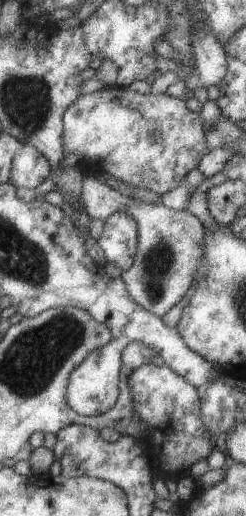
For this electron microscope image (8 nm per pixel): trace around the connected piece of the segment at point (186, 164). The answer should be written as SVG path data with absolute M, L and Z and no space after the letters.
M118 85L82 94L72 102L63 115L62 140L67 154L78 151L94 171L105 171L132 186L144 187L159 194L177 188L212 150L207 144L201 116L187 106L187 100L167 94L133 92Z

